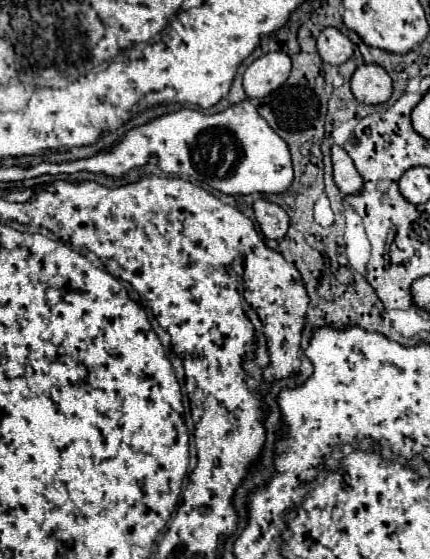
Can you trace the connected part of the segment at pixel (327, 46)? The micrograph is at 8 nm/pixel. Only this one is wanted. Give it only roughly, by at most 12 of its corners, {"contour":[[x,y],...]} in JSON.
{"contour":[[327,27],[317,37],[325,63],[351,59],[353,43],[339,29]]}

